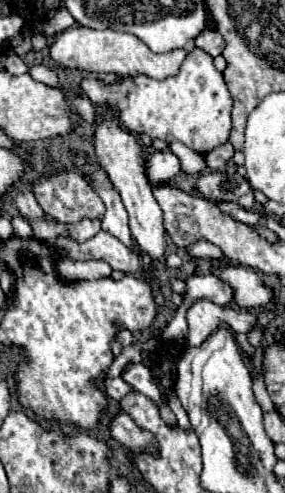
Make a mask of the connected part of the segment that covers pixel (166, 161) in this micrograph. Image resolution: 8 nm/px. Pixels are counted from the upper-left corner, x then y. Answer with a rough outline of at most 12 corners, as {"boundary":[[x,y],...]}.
{"boundary":[[170,149],[148,153],[148,183],[166,185],[180,173],[180,161]]}

